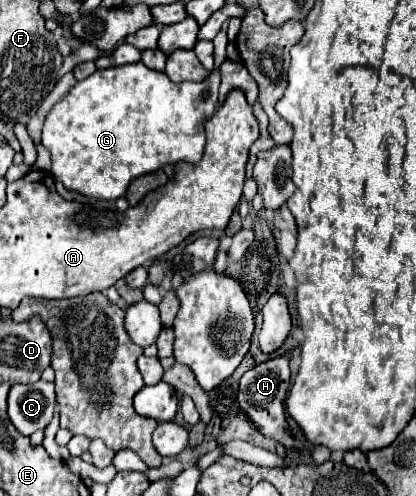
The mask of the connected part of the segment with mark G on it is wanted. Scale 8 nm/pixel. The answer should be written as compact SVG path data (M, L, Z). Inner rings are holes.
M140 62L138 64L126 64L126 66L114 66L114 68L104 68L104 70L96 70L94 74L90 74L86 80L82 82L76 82L70 92L52 106L52 110L48 112L46 120L44 120L44 128L42 128L42 146L46 146L46 150L50 152L50 158L52 158L52 176L56 182L62 182L66 190L70 192L78 192L82 196L88 196L88 198L94 198L94 200L116 200L120 196L126 194L126 188L130 184L130 180L138 178L138 176L144 176L144 174L150 174L154 170L160 170L164 168L166 164L176 164L180 160L186 160L186 162L198 162L202 158L202 152L204 152L204 130L202 130L202 122L206 118L212 116L212 112L218 108L218 86L220 86L220 72L210 72L210 76L204 80L204 82L170 82L170 78L166 78L164 72L156 72L156 70L150 70L146 66L142 66Z

